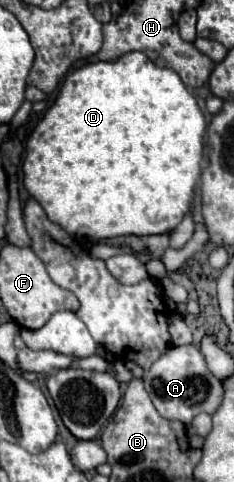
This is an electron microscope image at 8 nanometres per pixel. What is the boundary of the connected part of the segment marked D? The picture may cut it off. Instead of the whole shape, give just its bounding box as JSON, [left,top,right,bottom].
[23,51,205,239]

